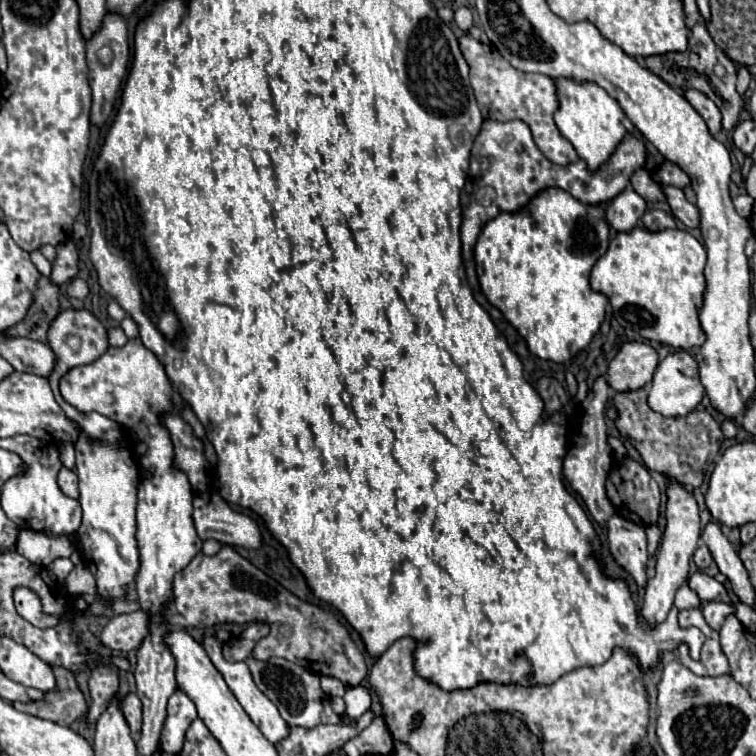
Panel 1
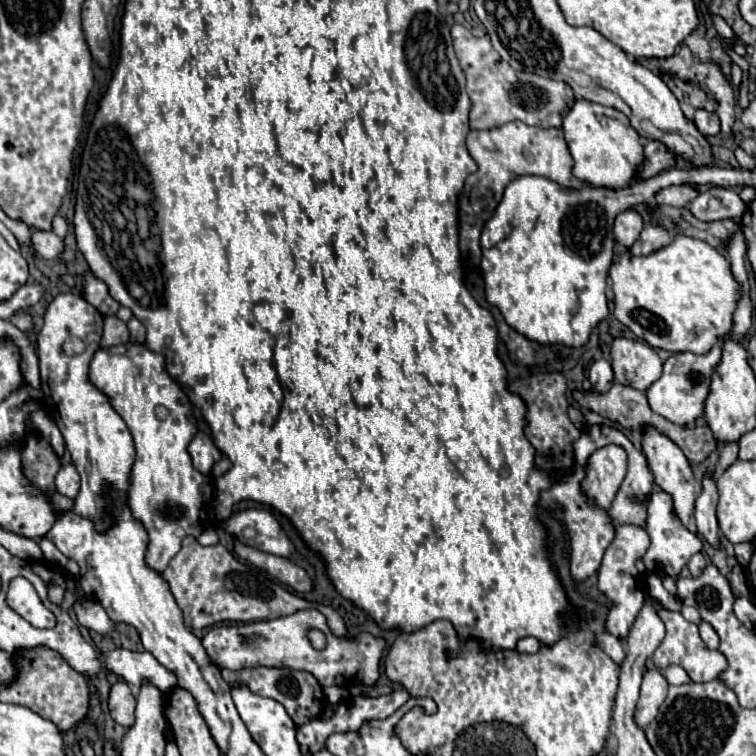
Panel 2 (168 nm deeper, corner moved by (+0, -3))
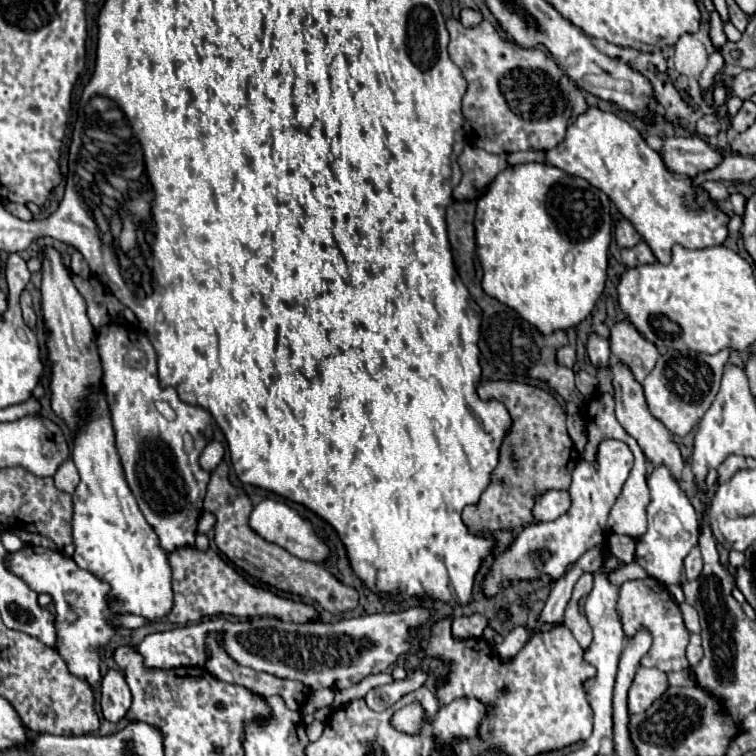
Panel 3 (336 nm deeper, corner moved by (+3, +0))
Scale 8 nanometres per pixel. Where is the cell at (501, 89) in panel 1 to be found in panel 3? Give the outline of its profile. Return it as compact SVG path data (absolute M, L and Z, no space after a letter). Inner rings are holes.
M448 20L450 32L448 52L468 80L462 102L466 142L494 152L548 150L564 140L570 124L568 100L562 94L560 80L564 72L540 48L516 50L512 42L504 42L494 24L482 20L474 28L464 28L460 20Z

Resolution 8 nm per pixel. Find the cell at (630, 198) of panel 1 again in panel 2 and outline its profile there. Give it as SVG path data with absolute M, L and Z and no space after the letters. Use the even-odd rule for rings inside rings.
M627 209L615 217L613 233L615 233L615 239L625 247L631 247L635 243L641 229L643 229L643 219L635 209Z

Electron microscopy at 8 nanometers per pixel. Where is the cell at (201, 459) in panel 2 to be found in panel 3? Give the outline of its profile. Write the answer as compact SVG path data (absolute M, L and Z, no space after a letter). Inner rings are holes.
M210 442L200 456L200 466L206 472L212 472L218 466L218 462L222 460L222 456L224 456L224 446L220 442Z

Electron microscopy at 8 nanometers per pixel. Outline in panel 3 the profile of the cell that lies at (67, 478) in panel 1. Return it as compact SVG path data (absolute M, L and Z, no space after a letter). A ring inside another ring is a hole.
M66 460L66 462L58 468L58 472L54 474L54 484L56 484L56 488L62 490L62 492L72 494L74 488L78 486L78 482L80 482L80 476L78 476L78 470L76 470L76 466L74 466L72 460Z

